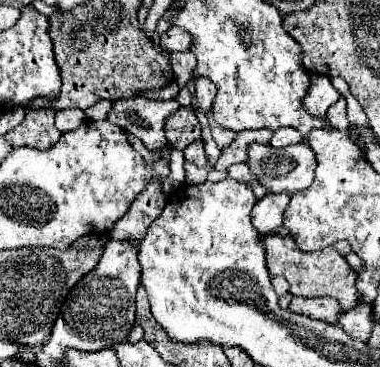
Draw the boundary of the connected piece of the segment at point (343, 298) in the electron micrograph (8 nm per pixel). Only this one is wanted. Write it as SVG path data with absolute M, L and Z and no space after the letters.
M284 232L266 234L260 238L260 242L266 250L266 266L270 276L284 276L294 296L302 296L302 298L332 296L340 302L342 312L352 310L360 302L360 294L356 290L358 274L348 266L346 258L334 250L334 246L326 246L318 252L302 252L296 248L294 240Z

